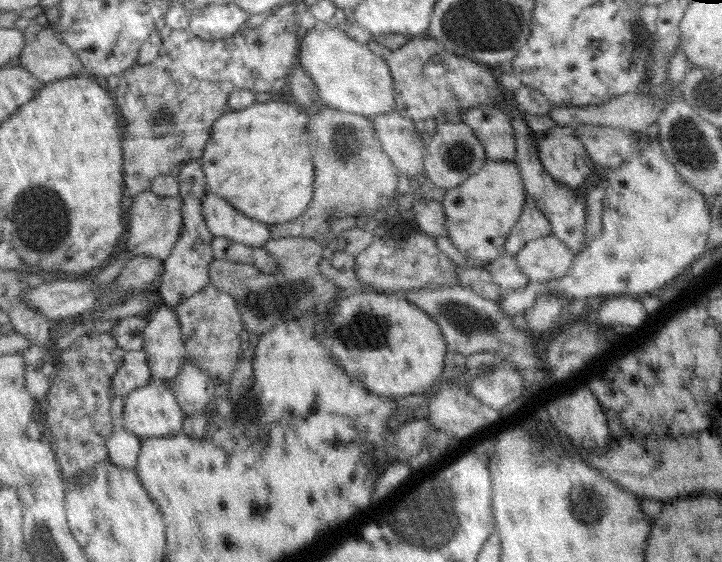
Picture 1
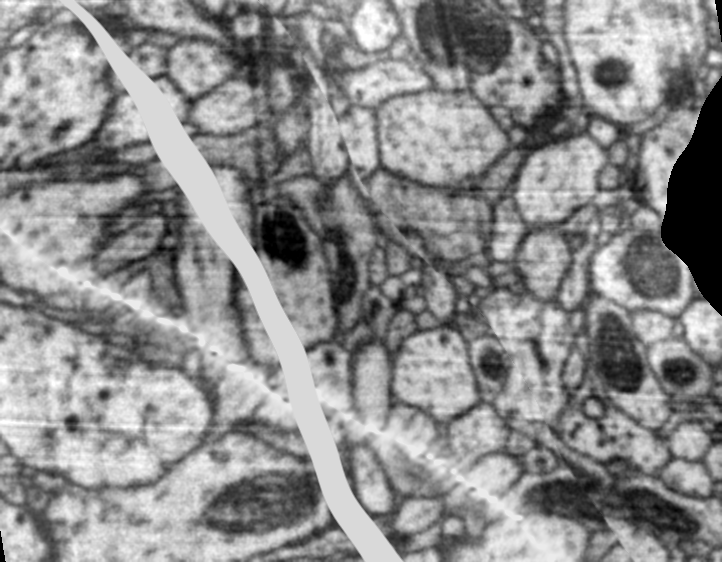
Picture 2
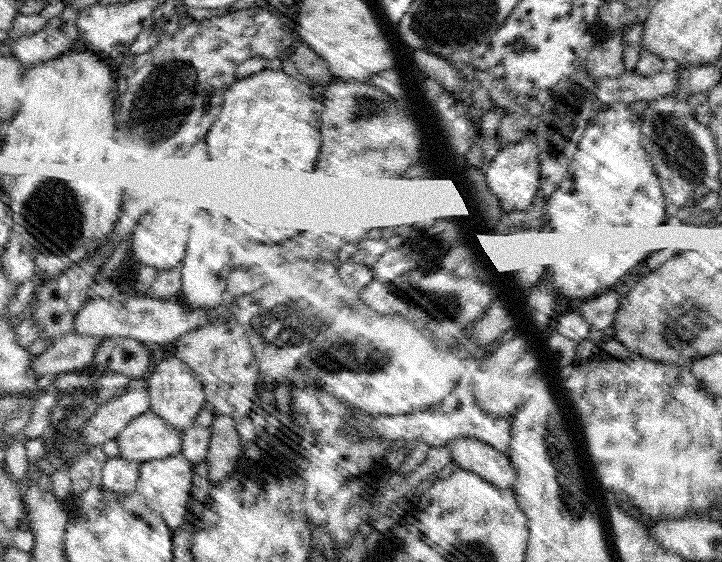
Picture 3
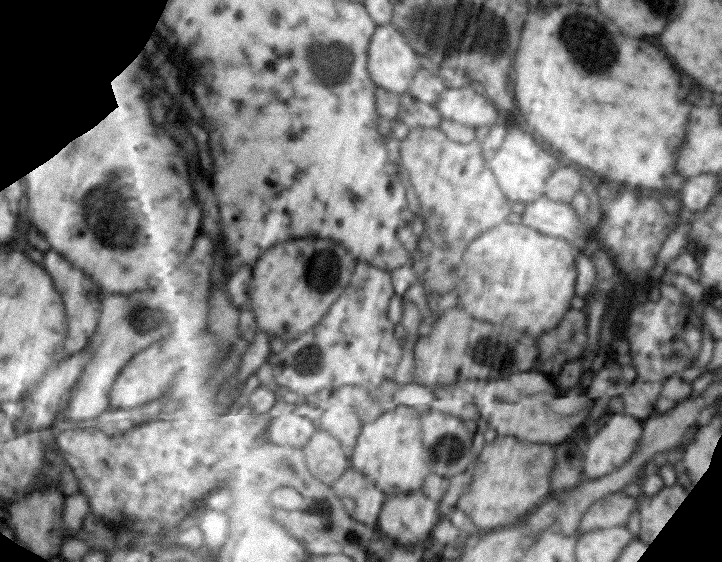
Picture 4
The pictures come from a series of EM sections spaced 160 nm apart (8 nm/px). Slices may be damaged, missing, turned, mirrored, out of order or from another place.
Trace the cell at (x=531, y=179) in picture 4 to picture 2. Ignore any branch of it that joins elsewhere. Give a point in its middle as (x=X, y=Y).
(x=373, y=26)

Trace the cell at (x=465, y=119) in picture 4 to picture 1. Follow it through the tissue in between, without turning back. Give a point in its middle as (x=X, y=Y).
(x=164, y=343)

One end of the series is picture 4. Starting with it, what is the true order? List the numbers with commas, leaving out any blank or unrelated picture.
4, 1, 3, 2

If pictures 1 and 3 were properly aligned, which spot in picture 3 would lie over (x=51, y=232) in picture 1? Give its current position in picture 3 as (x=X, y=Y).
(x=61, y=236)

